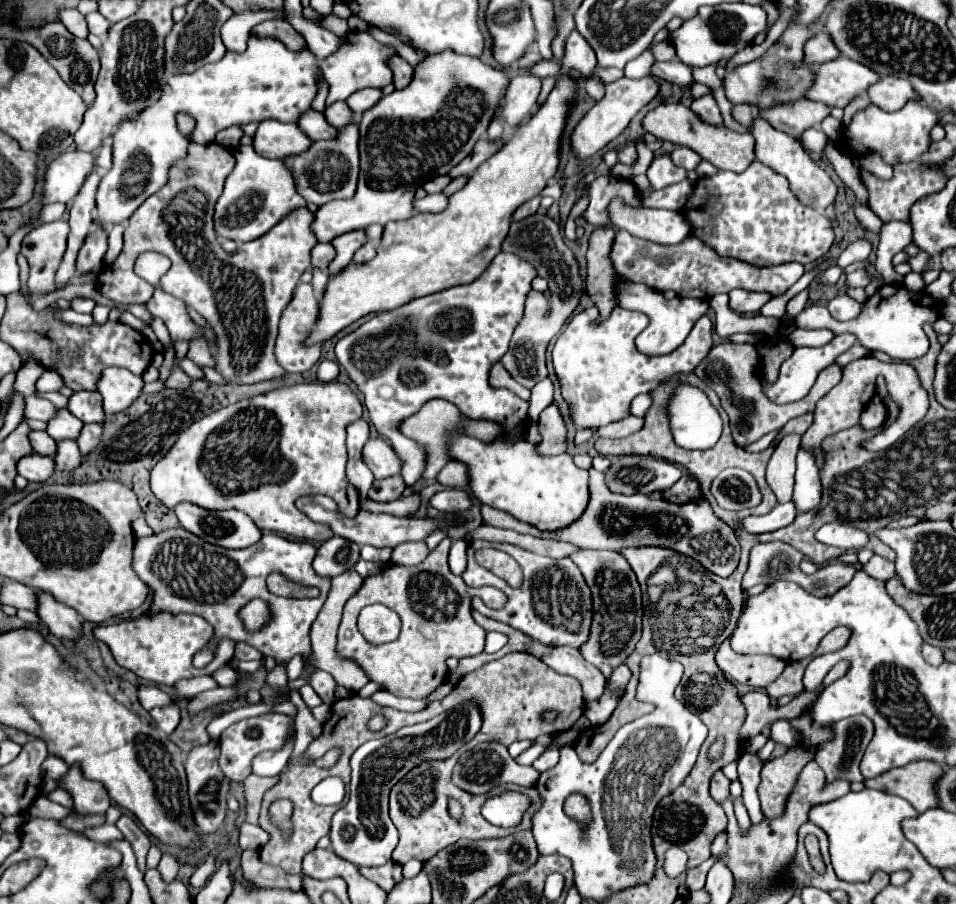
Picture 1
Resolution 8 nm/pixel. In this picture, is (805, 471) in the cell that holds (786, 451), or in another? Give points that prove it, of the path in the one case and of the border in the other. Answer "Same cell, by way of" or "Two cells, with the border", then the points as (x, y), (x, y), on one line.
Two cells, with the border (792, 501), (795, 483), (794, 477), (796, 473), (796, 458), (798, 456), (798, 453), (800, 452), (800, 449)

